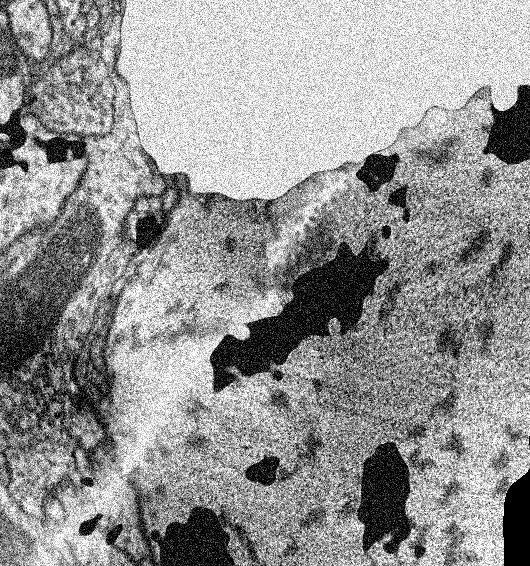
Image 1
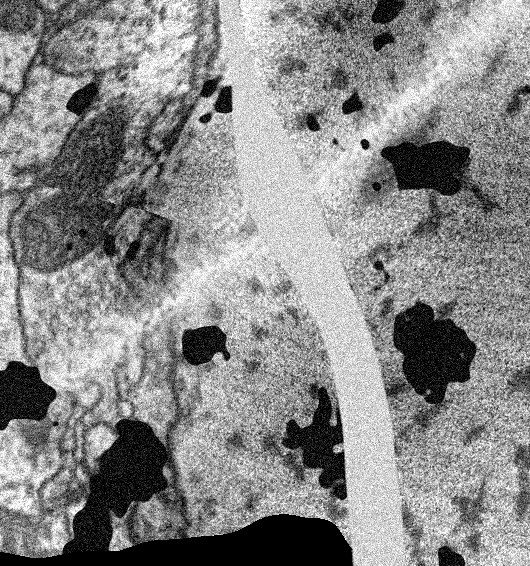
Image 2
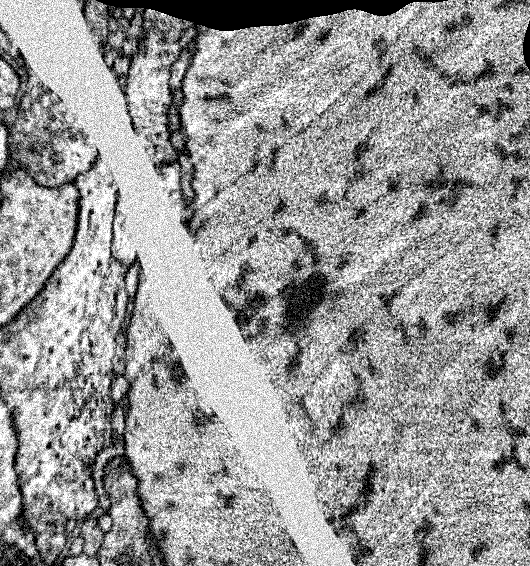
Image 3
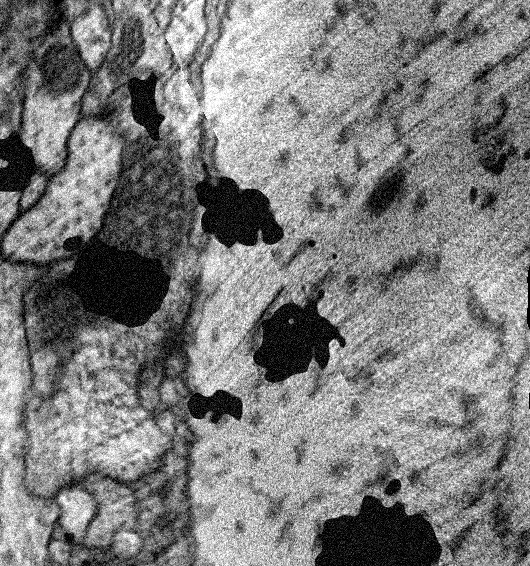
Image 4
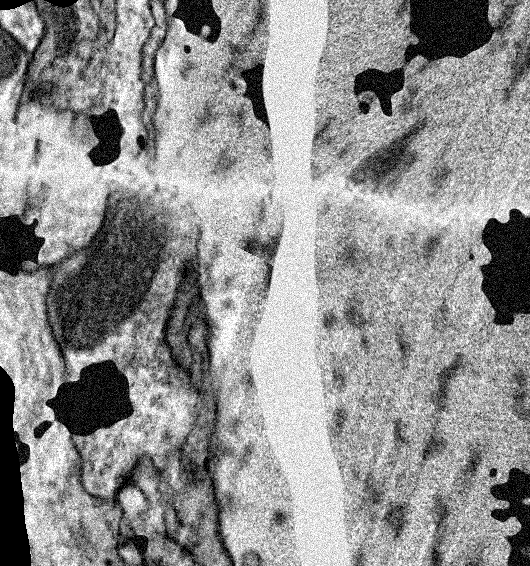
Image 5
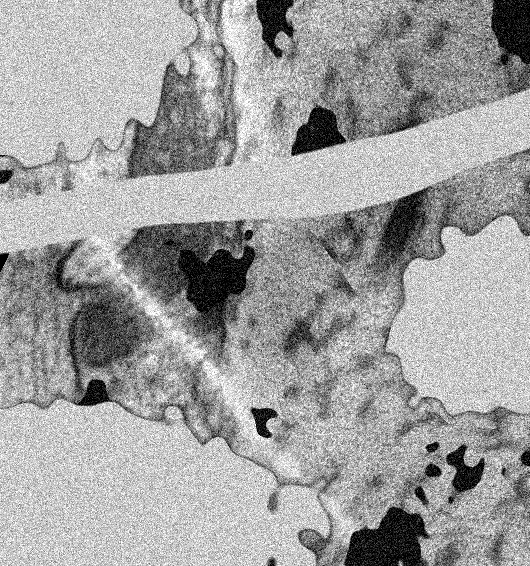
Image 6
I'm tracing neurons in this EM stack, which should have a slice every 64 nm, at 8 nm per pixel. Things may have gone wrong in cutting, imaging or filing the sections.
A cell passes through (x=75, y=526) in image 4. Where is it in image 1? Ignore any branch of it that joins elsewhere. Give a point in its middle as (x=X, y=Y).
(x=53, y=509)

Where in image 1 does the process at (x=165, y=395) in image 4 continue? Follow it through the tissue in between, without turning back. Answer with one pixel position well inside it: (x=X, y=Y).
(x=96, y=352)

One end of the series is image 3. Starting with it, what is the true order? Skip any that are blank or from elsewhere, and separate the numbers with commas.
3, 1, 2, 5, 6, 4

